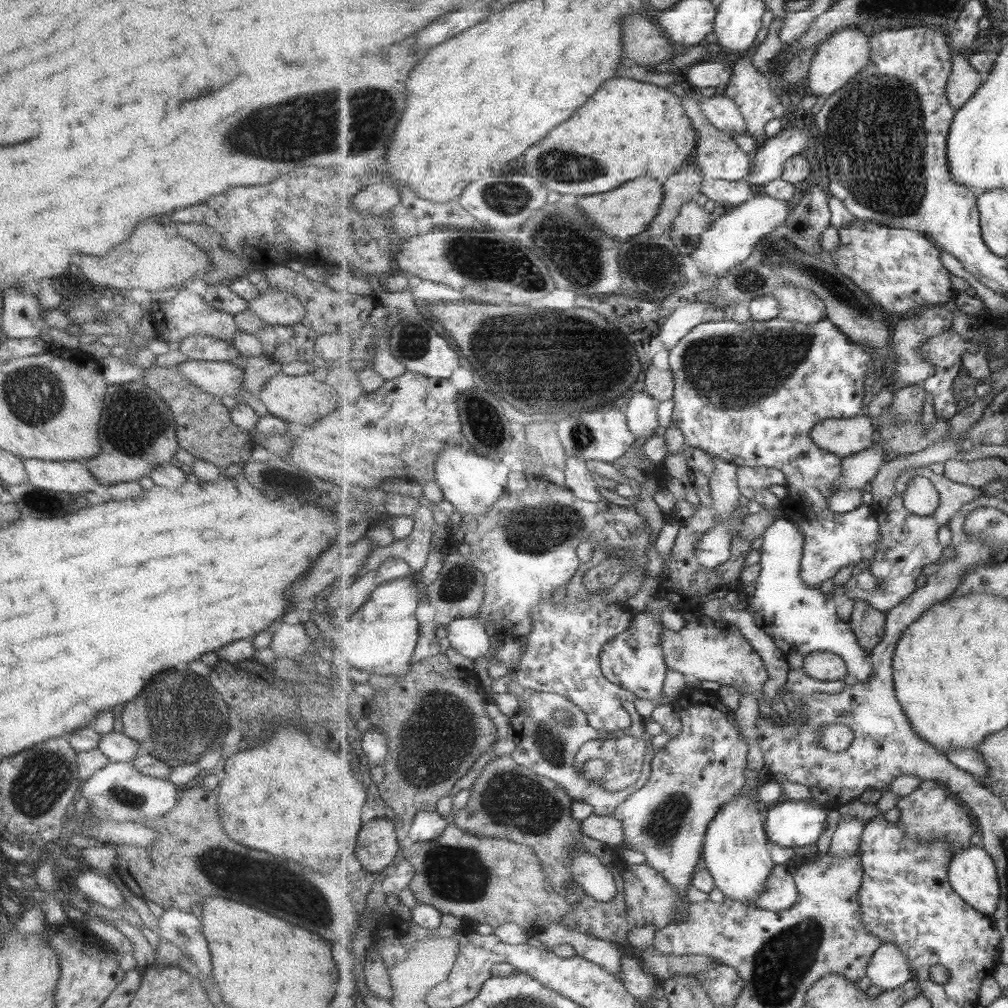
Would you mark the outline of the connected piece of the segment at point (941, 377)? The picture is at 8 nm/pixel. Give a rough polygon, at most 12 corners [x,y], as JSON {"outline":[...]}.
{"outline":[[953,330],[930,339],[924,359],[936,368],[924,384],[937,417],[957,412],[953,389],[964,370],[965,352],[977,344]]}

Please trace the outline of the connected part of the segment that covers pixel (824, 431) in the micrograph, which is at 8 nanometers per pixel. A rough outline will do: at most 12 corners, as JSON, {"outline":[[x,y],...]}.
{"outline":[[859,415],[819,422],[819,448],[844,459],[873,447],[878,432]]}

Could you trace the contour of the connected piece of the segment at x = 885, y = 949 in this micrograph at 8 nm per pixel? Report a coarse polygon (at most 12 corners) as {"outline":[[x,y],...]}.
{"outline":[[885,943],[867,978],[884,991],[915,978],[901,948]]}

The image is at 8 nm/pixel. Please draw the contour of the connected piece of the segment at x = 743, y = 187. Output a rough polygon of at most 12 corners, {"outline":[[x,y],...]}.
{"outline":[[706,177],[702,194],[725,210],[755,197],[747,181],[729,182]]}

